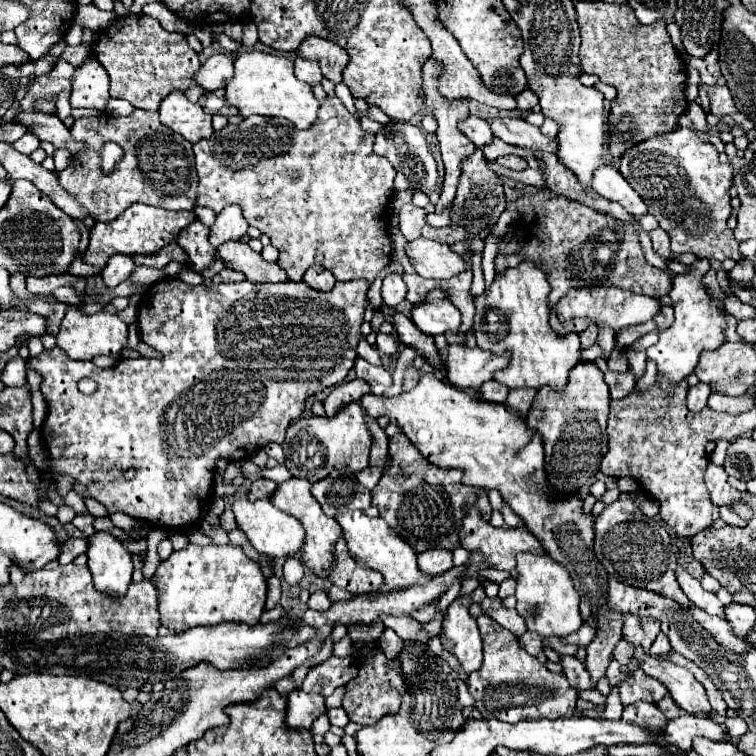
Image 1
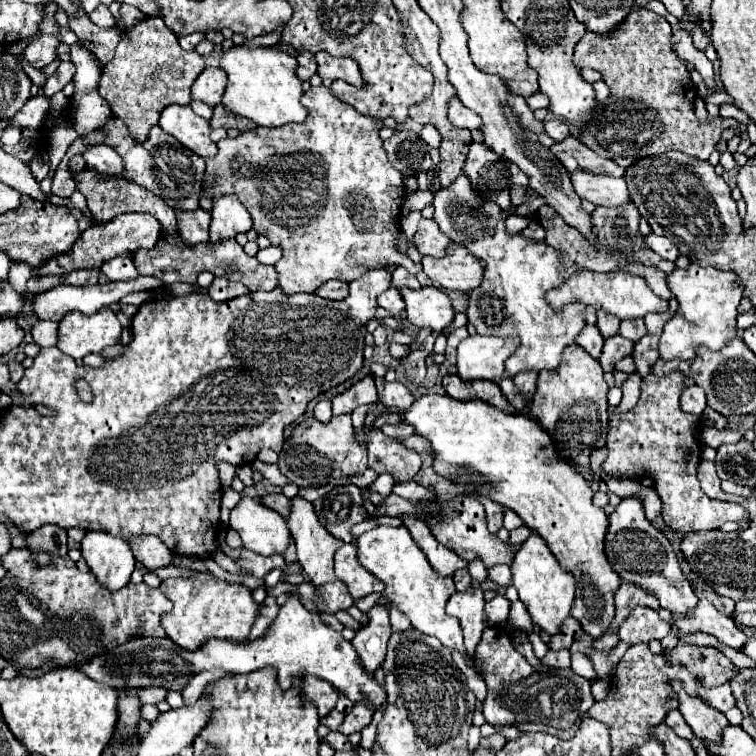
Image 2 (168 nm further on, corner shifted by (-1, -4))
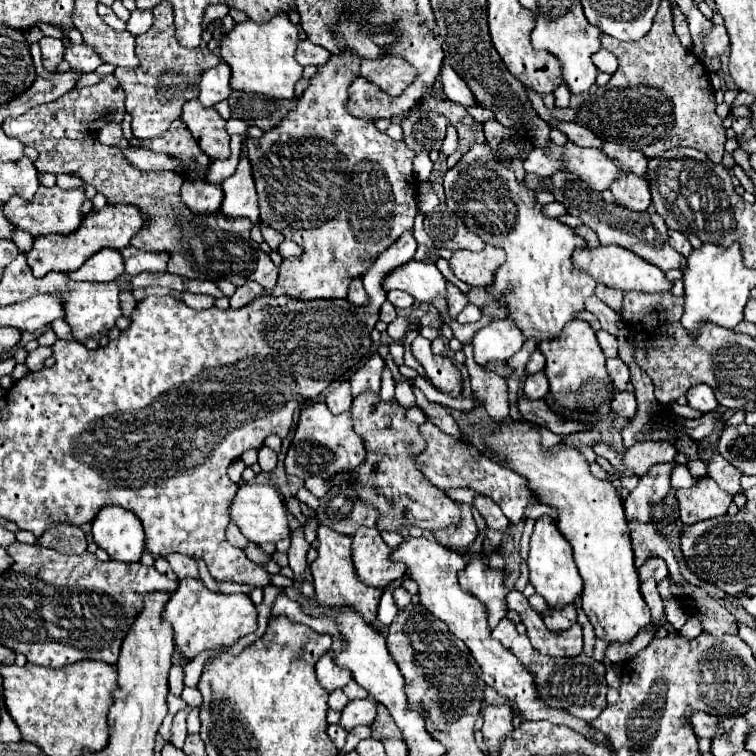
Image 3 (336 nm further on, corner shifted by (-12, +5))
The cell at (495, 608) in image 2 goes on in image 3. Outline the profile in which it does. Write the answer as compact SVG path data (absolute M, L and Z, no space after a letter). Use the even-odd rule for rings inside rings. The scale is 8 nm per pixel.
M512 590L506 596L506 604L510 610L516 610L528 628L528 638L532 646L546 656L580 656L582 654L582 628L580 624L574 624L570 630L552 634L538 612L534 612L524 598L522 592Z

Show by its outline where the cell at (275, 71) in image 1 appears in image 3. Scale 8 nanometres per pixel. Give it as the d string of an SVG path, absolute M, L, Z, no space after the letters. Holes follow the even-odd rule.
M276 14L276 18L272 18L266 24L246 20L242 24L236 24L218 42L222 58L232 68L230 80L232 90L256 92L268 98L282 98L282 100L292 100L296 96L294 86L302 78L304 68L294 58L300 38L298 28L290 22L288 14Z

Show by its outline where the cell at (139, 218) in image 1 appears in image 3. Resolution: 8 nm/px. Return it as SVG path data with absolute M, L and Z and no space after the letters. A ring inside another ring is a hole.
M106 204L100 212L90 212L84 222L80 224L80 228L68 236L60 236L60 234L48 234L48 236L40 236L34 238L34 246L28 254L28 264L32 268L32 274L42 278L44 274L48 274L50 270L56 272L70 272L80 268L92 254L104 250L104 248L116 248L122 250L130 244L130 240L142 230L144 220L148 220L144 216L144 212L136 206L110 206Z

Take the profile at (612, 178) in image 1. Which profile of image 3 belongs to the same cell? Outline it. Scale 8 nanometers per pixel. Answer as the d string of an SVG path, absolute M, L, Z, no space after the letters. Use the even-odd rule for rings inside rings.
M566 144L566 146L552 146L552 148L548 148L548 150L542 150L542 148L534 148L530 154L528 154L528 158L524 160L524 170L526 172L534 172L534 174L538 174L538 176L550 176L552 172L556 172L556 170L560 170L560 168L568 168L570 172L574 172L574 174L578 174L592 190L596 190L596 192L604 192L604 190L608 190L610 186L612 186L612 182L622 174L620 172L620 168L612 162L612 160L608 160L598 148L580 148L580 146L574 146L574 144Z

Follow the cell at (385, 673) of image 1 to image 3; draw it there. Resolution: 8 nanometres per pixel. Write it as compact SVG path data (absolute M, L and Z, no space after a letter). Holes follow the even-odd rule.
M370 698L352 700L342 710L340 726L350 732L356 726L370 726L374 722L374 718L376 718L376 702L374 700L370 700Z

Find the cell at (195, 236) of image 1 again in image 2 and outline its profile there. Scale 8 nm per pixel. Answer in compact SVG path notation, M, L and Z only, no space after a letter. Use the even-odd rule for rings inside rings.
M195 209L193 213L175 211L179 235L187 245L197 245L209 241L209 221L211 213L203 209Z

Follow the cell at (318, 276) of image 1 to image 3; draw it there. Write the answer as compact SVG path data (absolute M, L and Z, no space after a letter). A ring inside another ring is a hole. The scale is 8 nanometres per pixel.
M356 278L352 280L350 288L348 288L348 298L346 298L350 304L366 304L368 296L364 292L364 286L362 286L362 278Z

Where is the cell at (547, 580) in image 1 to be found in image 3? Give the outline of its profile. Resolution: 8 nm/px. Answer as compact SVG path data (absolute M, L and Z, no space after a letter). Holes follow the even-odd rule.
M542 516L536 520L536 526L530 538L528 568L530 568L530 584L548 602L550 608L564 608L566 604L572 604L584 590L582 578L572 558L572 548L564 540L564 536L556 532L556 522L548 516Z

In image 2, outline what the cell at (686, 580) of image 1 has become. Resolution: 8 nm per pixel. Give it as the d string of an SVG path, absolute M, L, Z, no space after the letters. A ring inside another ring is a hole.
M701 599L697 603L697 607L693 609L693 613L686 615L673 614L673 619L677 629L681 633L709 633L713 637L717 637L719 641L723 641L725 645L741 651L741 645L745 645L747 637L741 629L737 629L735 621L731 617L727 617L725 613L717 611L707 599Z

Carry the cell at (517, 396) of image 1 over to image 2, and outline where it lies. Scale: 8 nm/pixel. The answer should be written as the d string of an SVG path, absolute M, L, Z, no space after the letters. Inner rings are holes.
M535 371L517 373L517 375L513 377L513 383L517 385L517 389L519 389L523 395L527 395L527 397L531 399L533 393L535 393L535 385L537 385L537 373L535 373Z

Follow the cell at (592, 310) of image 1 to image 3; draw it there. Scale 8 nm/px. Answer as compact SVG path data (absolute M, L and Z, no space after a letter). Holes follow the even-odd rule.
M614 244L610 246L598 246L598 248L576 248L572 256L574 268L580 272L588 272L598 284L622 290L622 292L642 292L642 294L664 294L670 292L672 282L664 278L664 272L658 266L652 266L644 258L636 256L634 252L626 248L618 248Z

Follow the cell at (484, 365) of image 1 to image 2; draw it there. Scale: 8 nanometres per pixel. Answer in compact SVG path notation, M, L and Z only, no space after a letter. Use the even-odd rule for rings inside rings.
M469 335L457 347L457 371L463 381L487 379L501 381L505 361L517 349L517 341L501 337Z

